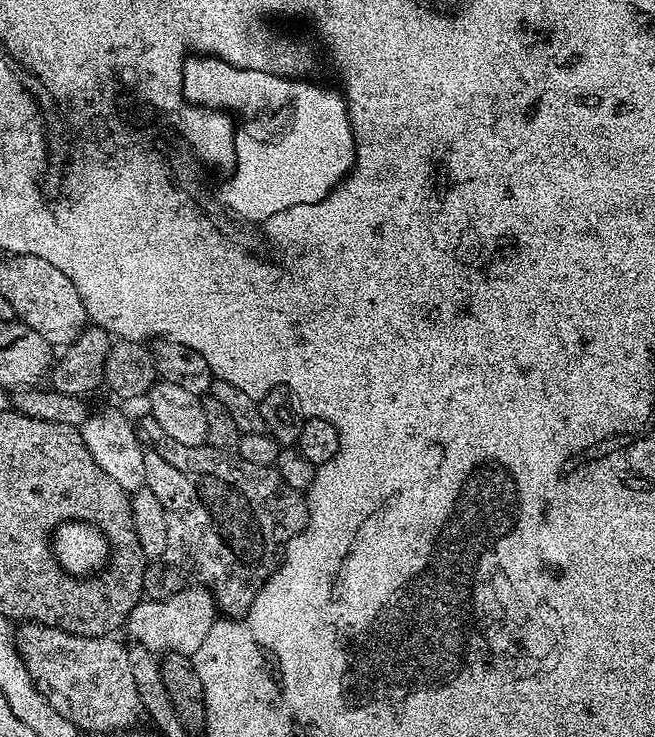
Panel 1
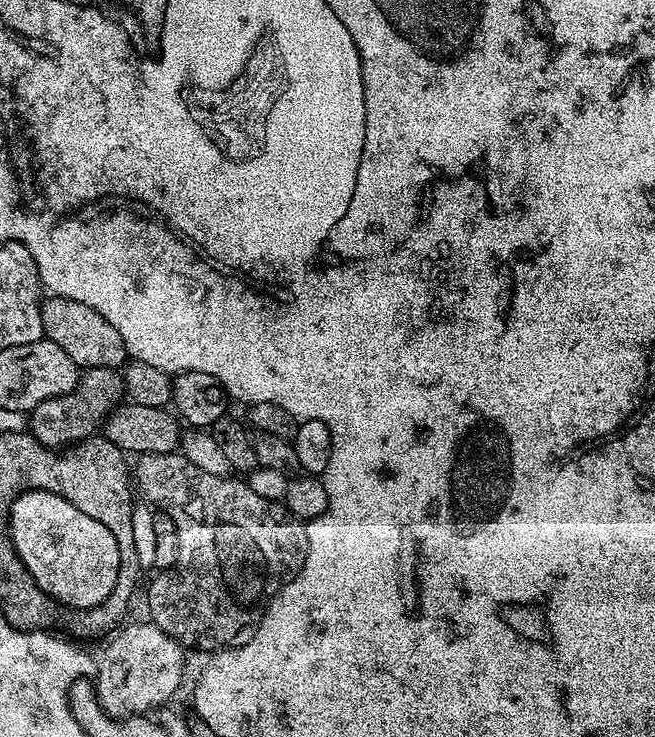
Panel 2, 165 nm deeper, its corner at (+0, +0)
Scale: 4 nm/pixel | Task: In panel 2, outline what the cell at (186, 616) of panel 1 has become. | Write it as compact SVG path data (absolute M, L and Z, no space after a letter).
M151 622L127 624L107 641L109 644L104 648L104 657L101 660L99 657L98 671L94 676L96 696L102 710L116 720L123 720L125 716L142 716L151 713L151 708L159 710L165 707L184 680L186 649L179 640Z

